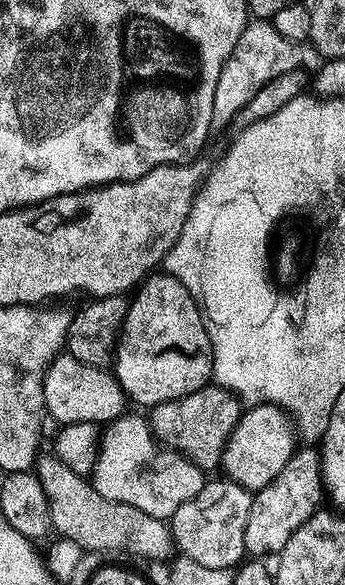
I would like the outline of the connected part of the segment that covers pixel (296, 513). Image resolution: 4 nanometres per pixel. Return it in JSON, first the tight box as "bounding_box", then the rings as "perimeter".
{"bounding_box":[245,448,325,560],"perimeter":[[[315,448],[296,449],[295,453],[291,455],[289,464],[285,464],[285,468],[281,468],[281,472],[277,472],[277,476],[272,482],[265,484],[265,488],[254,491],[249,508],[249,520],[245,520],[246,553],[255,560],[267,556],[263,554],[278,555],[279,551],[285,548],[285,544],[289,544],[289,536],[293,536],[293,532],[297,532],[297,528],[301,528],[301,524],[305,524],[305,520],[312,518],[316,510],[320,509],[322,502],[319,501],[322,498],[325,498],[325,487],[320,451]]]}

